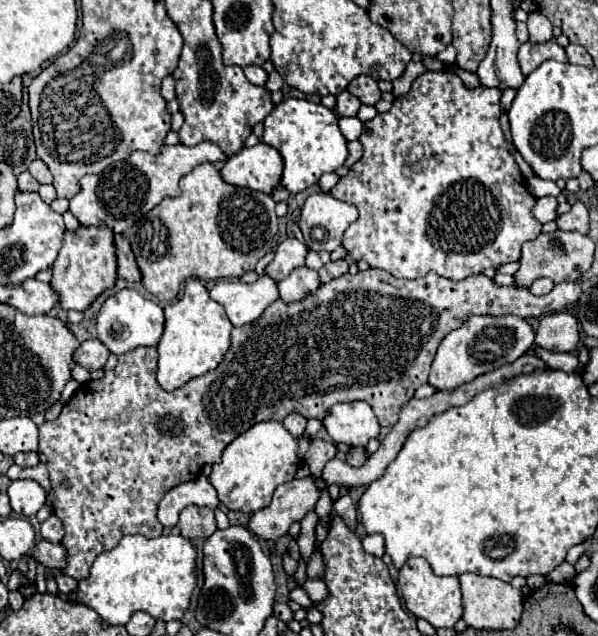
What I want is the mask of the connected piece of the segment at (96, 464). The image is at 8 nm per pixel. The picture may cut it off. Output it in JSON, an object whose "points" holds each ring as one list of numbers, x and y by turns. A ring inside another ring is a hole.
{"points":[[366,269,366,271,358,271,356,275,342,275,338,279,332,279,330,283,324,283,318,287,316,295,308,295,302,301,296,301,292,305,286,305,284,301,274,301,260,319,256,319,252,325,242,325,242,327,234,327,232,329,232,345,230,351,226,353,224,361,210,373,196,377,192,381,188,381,186,385,178,387,176,391,164,391,158,381,156,381,156,363,158,363,158,351,154,347,136,347,124,355,118,357,118,365,112,371,106,371,102,379,98,381,88,381,84,385,80,385,82,389,78,389,72,399,62,407,62,413,58,415,58,419,54,421,46,421,40,427,40,453,44,453,48,457,48,473,50,473,50,481,52,481,52,491,54,491,54,513,60,517,60,521,64,523,64,547,68,549,68,569,64,569,64,573,68,573,74,579,84,577,84,573,88,573,88,569,92,567,92,561,102,553,112,549,112,545,116,545,116,541,120,541,120,537,124,535,144,535,148,539,152,537,160,537,162,535,162,525,156,517,156,509,160,499,176,485,184,483,184,481,194,481,200,475,202,465,206,463,218,463,222,451,244,431,248,431,252,425,260,423,260,421,282,421,288,413,296,411,300,415,304,415,306,419,324,419,324,413,334,405,334,403,346,403,346,401,366,401,376,417,378,423,382,427,392,427,398,421,398,413,402,409,402,405,406,401,412,399,416,385,424,385,428,381,428,373,430,373,430,363,434,361,436,349,440,345,440,341,456,327,460,327,464,321,468,321,470,315,516,315,522,319,530,319,530,317,542,317,544,313,558,313,558,311,568,311,576,307,576,301,582,295,582,285,578,281,578,297,576,297,576,283,560,283,554,285,554,289,548,295,536,297,530,293,530,289,516,289,516,287,500,287,496,285,492,279,484,277,482,273,472,275,464,281,450,281,446,277,436,277,434,273,430,273,428,277,420,277,414,281,402,281,392,277,388,271,382,269],[62,481,70,481,70,489,62,487]]}

